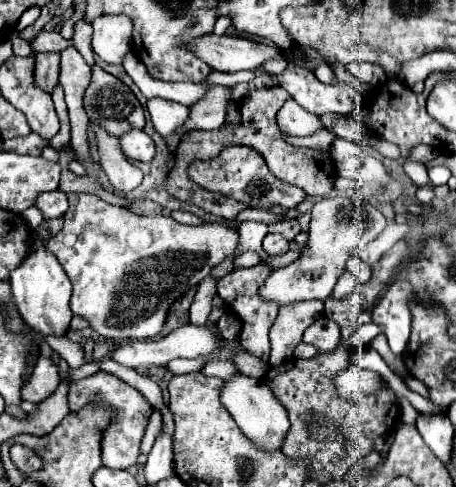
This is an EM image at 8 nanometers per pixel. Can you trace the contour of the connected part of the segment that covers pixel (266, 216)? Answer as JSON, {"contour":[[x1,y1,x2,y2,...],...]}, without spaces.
{"contour":[[247,208,241,211,235,220,231,220,231,224,234,226,242,221,256,221,269,225,282,221,282,218,263,209]]}

